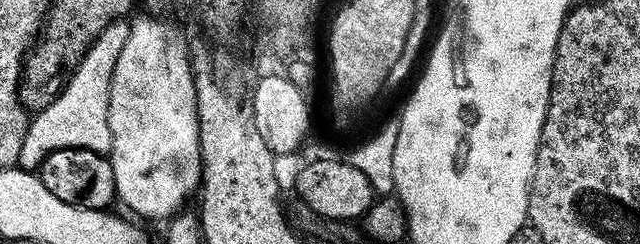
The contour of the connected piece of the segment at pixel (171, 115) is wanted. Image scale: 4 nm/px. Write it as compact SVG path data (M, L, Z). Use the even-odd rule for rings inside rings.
M146 16L131 22L129 37L114 67L109 99L110 160L117 198L142 217L168 219L181 212L202 185L204 160L200 157L200 116L196 113L196 83L192 78L190 48L183 35L174 26L159 21L159 16Z

